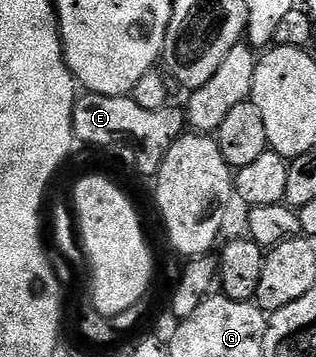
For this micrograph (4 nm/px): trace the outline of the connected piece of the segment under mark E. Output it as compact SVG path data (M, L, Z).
M90 92L76 97L75 100L79 103L75 118L76 128L83 139L90 142L133 139L137 144L139 165L143 170L152 171L155 175L158 175L169 148L185 130L184 111L174 110L174 105L171 104L162 106L159 110L150 110L141 108L141 104L137 104L137 100L130 96L101 96Z

